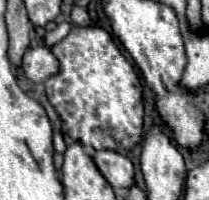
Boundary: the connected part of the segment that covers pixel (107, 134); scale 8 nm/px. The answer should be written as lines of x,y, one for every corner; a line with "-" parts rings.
72,27
72,31
58,45
50,49
60,63
60,71
46,79
46,95
62,119
62,133
70,135
74,141
90,147
108,149
132,149
142,135
142,87
140,79
130,65
130,61
120,53
112,35
100,27

